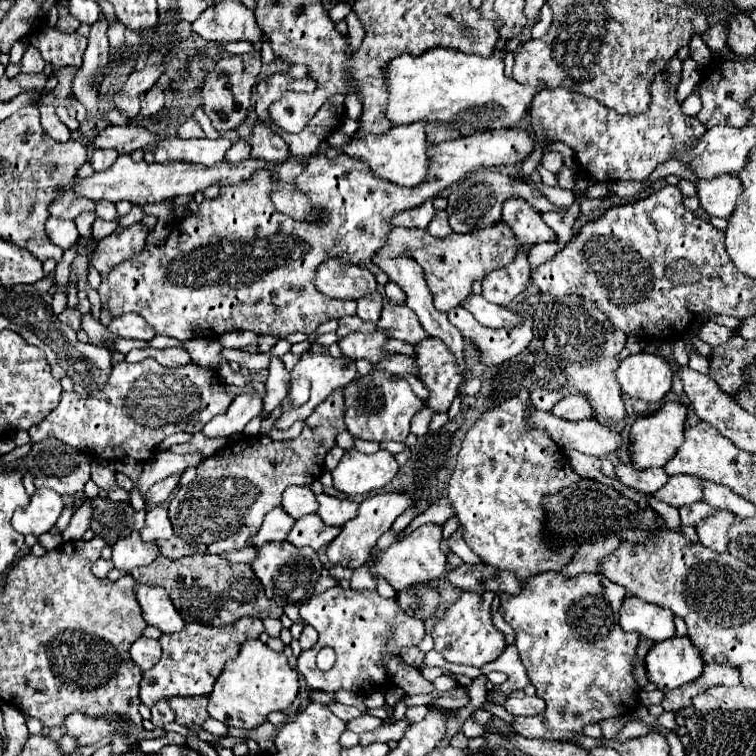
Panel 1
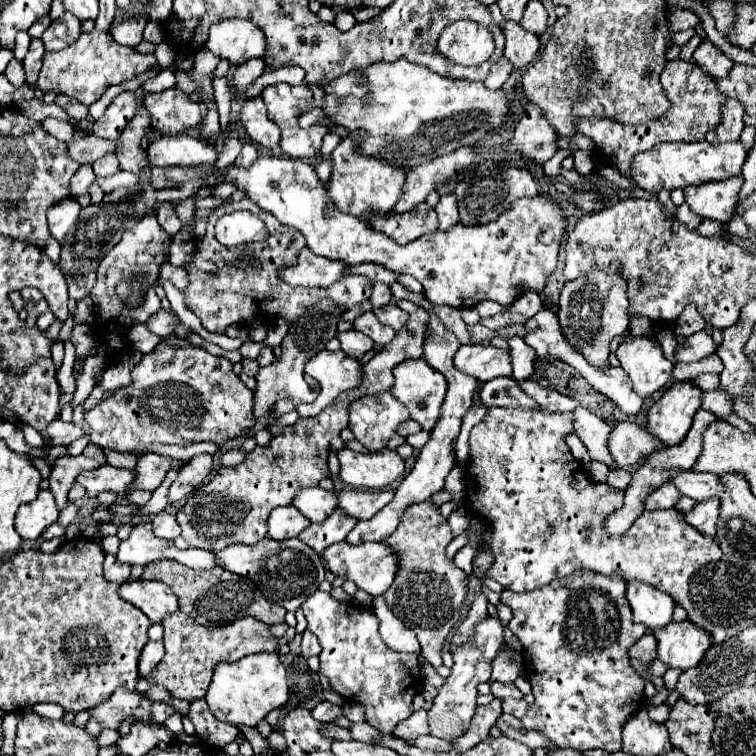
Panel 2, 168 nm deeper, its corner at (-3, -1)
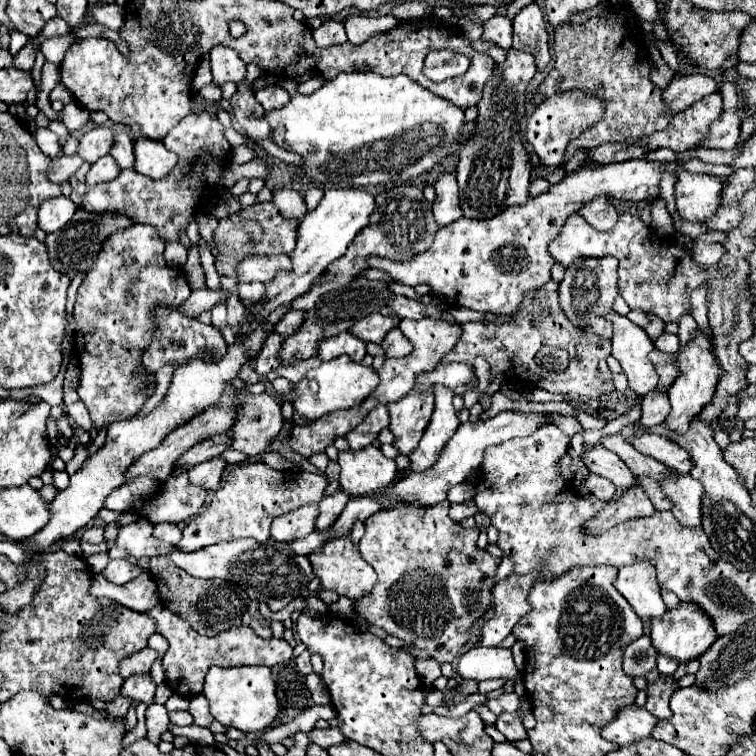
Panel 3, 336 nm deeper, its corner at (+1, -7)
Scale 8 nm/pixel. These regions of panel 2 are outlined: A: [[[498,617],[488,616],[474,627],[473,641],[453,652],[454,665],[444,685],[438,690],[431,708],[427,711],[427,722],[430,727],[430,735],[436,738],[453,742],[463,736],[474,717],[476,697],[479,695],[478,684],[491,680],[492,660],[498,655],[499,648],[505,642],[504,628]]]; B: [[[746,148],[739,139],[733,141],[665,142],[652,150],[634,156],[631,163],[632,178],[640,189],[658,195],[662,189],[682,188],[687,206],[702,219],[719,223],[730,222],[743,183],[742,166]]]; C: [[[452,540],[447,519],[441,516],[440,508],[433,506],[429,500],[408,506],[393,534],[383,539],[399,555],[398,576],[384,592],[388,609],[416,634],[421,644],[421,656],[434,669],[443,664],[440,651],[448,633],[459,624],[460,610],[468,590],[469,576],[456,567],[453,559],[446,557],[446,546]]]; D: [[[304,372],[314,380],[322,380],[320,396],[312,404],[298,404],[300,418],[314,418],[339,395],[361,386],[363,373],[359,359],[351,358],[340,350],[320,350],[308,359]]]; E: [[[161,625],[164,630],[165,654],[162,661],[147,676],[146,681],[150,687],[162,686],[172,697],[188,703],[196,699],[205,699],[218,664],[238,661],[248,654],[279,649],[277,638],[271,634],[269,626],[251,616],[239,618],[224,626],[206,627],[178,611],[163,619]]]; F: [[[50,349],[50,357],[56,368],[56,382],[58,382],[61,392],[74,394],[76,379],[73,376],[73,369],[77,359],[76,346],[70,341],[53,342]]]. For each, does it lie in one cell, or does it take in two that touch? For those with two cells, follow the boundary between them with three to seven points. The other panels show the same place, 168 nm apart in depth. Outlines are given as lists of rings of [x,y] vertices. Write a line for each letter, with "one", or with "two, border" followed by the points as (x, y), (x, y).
A: one
B: two, border (740, 176), (728, 177), (724, 180), (706, 181), (698, 185), (690, 184), (683, 189)
C: one
D: one
E: one
F: two, border (63, 343), (63, 358), (56, 373)

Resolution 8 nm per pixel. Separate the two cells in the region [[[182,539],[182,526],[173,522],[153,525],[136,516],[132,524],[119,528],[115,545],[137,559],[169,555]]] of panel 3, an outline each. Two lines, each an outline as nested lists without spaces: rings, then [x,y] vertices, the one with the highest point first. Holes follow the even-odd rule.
[[[136,516],[132,524],[119,528],[115,545],[137,559],[169,555],[173,552],[173,546],[155,538],[153,528],[149,520]]]
[[[162,522],[154,525],[153,534],[155,538],[177,547],[178,542],[182,539],[182,526],[173,522]]]

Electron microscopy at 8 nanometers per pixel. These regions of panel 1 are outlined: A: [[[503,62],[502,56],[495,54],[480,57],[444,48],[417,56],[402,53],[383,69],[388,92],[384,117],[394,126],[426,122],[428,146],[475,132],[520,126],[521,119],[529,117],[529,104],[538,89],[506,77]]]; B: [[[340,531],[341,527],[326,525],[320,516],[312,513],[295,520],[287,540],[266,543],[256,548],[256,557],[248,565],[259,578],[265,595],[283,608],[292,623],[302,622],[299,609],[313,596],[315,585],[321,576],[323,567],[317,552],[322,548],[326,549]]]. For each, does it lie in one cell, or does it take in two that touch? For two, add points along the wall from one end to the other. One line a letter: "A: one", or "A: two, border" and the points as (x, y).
A: one
B: two, border (286, 541), (297, 546), (308, 545), (316, 552)

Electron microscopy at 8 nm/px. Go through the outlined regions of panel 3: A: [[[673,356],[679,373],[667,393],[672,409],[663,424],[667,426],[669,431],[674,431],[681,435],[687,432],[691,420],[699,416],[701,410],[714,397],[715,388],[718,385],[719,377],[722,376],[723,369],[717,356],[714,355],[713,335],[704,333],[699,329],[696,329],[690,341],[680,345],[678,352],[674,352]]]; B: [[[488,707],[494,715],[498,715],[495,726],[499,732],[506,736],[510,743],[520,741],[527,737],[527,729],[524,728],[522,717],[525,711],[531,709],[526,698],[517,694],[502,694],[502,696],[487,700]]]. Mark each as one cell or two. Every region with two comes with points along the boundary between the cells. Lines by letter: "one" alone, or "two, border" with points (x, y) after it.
A: one
B: two, border (524, 698), (515, 711), (502, 712), (498, 715)

